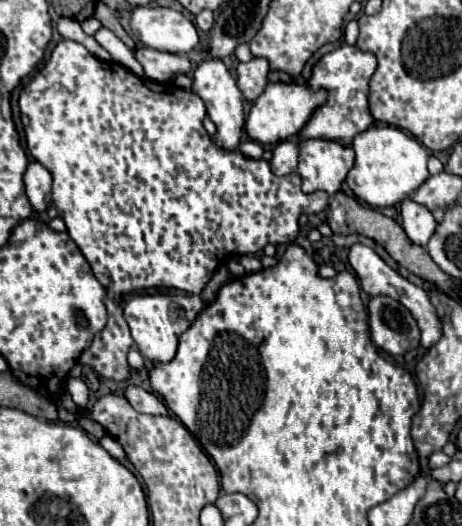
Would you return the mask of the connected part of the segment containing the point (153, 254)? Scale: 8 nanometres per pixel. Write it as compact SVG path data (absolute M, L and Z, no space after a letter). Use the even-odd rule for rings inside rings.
M60 40L54 50L50 52L50 60L44 64L42 70L38 70L32 80L24 86L18 98L20 106L20 118L24 122L24 134L26 134L26 146L36 162L40 162L50 174L52 174L52 204L66 222L66 232L70 238L78 244L80 252L86 256L86 260L92 266L94 276L98 282L106 288L106 308L108 308L108 324L102 332L98 332L92 340L92 344L82 352L80 364L92 366L98 374L110 378L110 380L126 380L128 378L128 362L126 354L128 348L134 344L130 336L130 328L124 320L120 298L126 292L140 290L140 288L178 288L186 290L190 294L200 294L218 264L230 256L242 256L242 254L256 254L266 244L292 244L298 238L298 218L300 214L318 214L326 210L328 206L328 194L326 192L302 192L302 180L296 172L288 176L274 176L270 170L270 164L266 160L250 160L242 156L240 150L226 150L212 142L208 136L202 120L206 116L206 106L202 104L202 98L194 92L188 92L184 88L178 88L174 82L160 84L148 82L146 78L140 78L132 74L128 68L116 64L116 62L104 62L92 56L82 44L74 40Z

